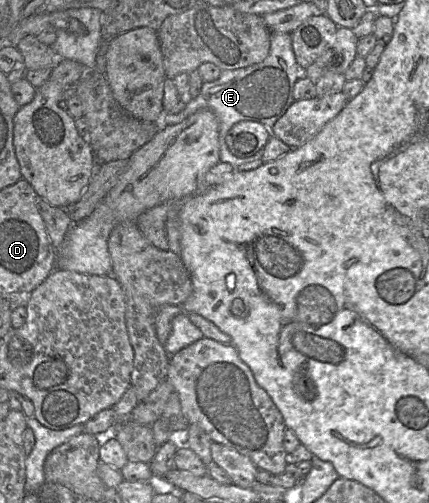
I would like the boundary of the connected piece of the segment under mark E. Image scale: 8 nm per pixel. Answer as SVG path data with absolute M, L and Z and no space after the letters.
M272 33L270 51L265 60L245 68L222 70L217 80L203 83L200 94L189 100L182 112L177 114L164 112L155 123L158 130L163 130L166 126L182 122L201 109L210 109L219 121L220 161L229 163L237 169L242 164L262 159L264 152L258 151L254 156L247 158L234 156L226 144L226 135L229 130L241 121L254 121L273 127L294 103L294 85L301 76L302 70L295 58L291 34Z

